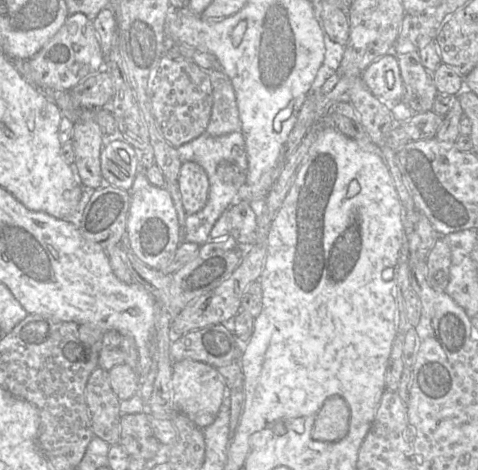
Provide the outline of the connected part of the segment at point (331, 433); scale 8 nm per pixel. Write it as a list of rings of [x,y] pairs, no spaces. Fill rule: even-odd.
[[[340,396],[327,398],[316,416],[312,438],[326,442],[340,441],[349,431],[350,416],[345,399]]]

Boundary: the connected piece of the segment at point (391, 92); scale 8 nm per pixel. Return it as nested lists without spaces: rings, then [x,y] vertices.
[[[393,53],[373,61],[362,72],[361,79],[370,92],[386,105],[392,106],[403,100],[403,81]]]

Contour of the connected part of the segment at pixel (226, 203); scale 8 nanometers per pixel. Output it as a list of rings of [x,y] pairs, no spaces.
[[[207,132],[198,138],[177,147],[179,157],[184,162],[195,162],[206,172],[209,179],[209,196],[205,207],[194,214],[186,216],[185,241],[200,246],[210,239],[210,232],[230,206],[239,199],[239,192],[246,182],[248,159],[245,138],[242,132],[232,132],[223,136],[211,136]]]

